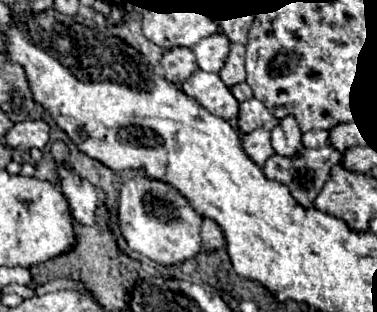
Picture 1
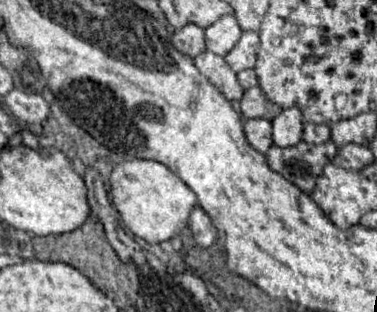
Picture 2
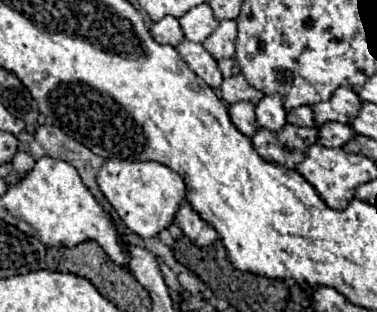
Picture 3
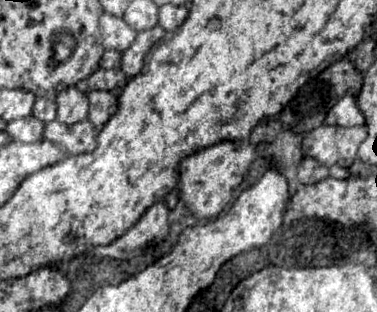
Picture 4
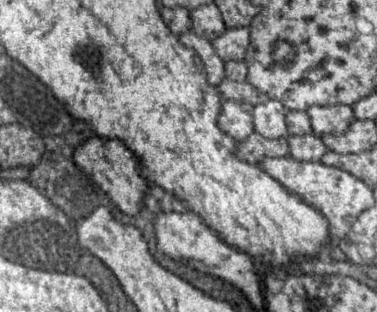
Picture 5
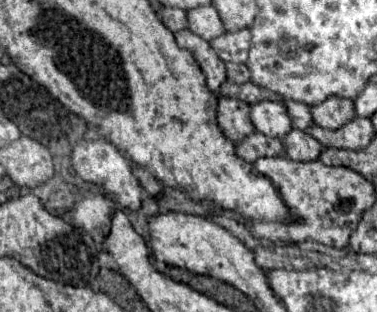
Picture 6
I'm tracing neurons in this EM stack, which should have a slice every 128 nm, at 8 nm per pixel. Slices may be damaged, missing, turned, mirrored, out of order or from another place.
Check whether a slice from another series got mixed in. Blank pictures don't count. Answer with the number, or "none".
none

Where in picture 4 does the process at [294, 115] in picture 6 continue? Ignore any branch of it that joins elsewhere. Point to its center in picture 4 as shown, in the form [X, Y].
[44, 109]

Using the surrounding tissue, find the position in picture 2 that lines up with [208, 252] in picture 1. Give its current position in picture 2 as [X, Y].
[204, 236]

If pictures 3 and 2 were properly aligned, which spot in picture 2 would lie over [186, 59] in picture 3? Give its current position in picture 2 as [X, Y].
[200, 66]

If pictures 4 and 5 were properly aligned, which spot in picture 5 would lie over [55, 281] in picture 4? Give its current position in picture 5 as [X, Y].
[278, 297]

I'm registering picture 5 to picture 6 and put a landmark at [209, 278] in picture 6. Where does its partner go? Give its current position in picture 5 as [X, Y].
[196, 275]

